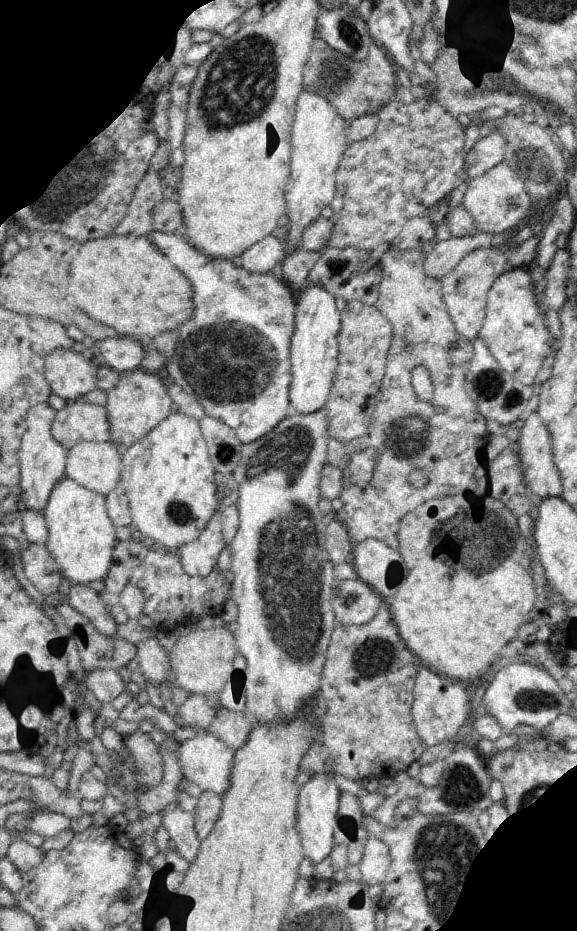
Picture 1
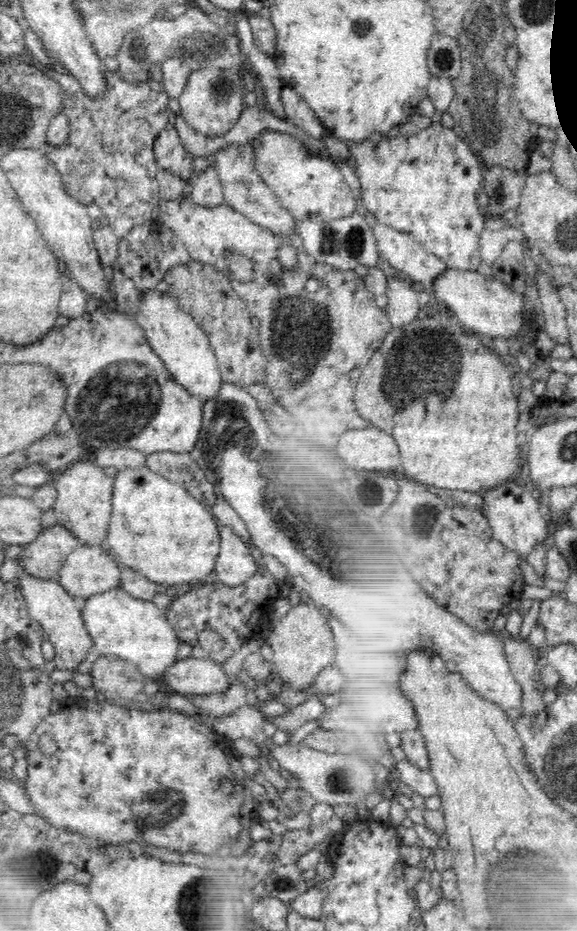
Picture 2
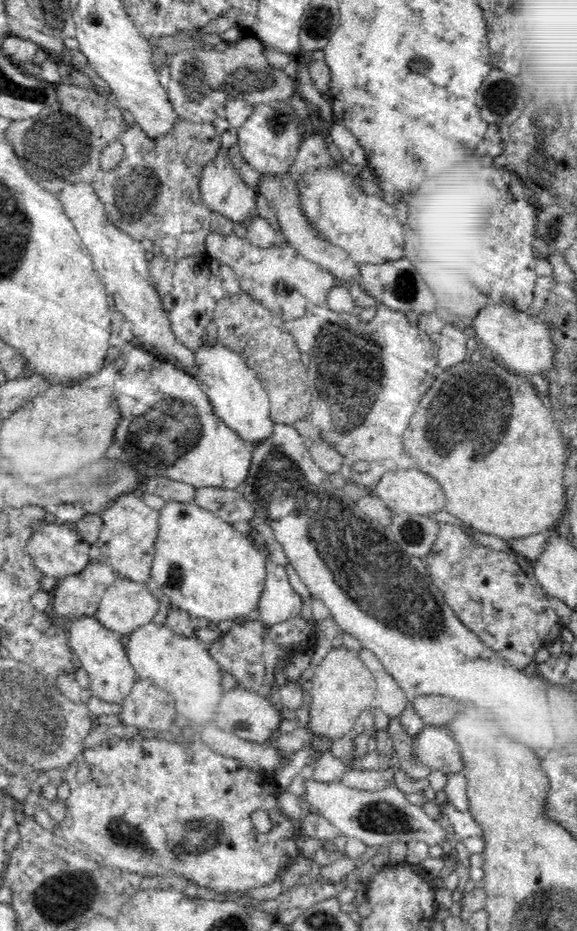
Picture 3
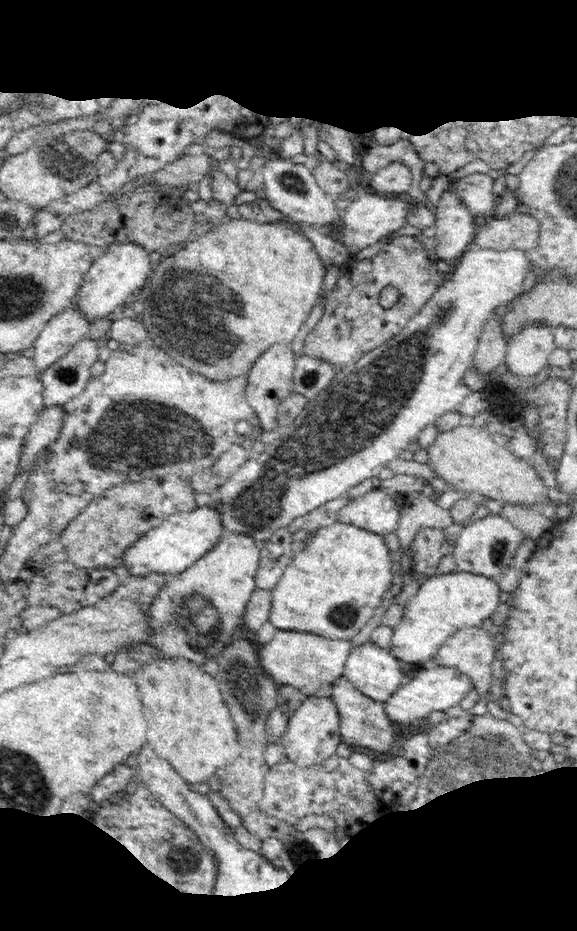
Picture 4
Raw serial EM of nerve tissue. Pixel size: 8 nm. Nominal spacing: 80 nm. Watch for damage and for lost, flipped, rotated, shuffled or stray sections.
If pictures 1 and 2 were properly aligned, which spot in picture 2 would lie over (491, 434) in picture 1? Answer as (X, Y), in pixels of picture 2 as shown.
(363, 274)

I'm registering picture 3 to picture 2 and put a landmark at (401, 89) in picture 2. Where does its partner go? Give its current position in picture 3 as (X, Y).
(459, 129)

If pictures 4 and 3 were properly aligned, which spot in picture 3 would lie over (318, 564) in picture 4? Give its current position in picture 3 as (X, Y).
(226, 551)

